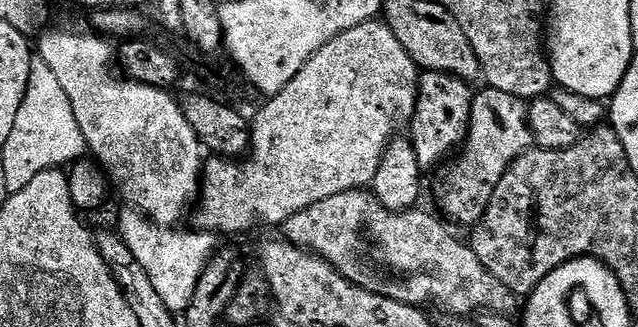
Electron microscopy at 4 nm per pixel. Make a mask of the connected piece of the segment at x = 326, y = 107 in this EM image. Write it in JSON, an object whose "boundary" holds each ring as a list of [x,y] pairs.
{"boundary":[[[378,19],[367,20],[363,24],[338,32],[328,44],[321,46],[321,50],[317,50],[317,54],[313,54],[313,58],[309,58],[309,62],[305,62],[305,66],[301,66],[301,70],[297,70],[293,82],[289,82],[289,86],[285,86],[285,90],[281,90],[266,101],[267,105],[256,114],[255,120],[253,116],[249,124],[251,147],[246,158],[238,160],[212,155],[204,163],[197,203],[193,208],[193,216],[195,212],[194,227],[204,232],[222,234],[222,232],[247,232],[250,228],[257,227],[258,224],[282,226],[289,218],[293,218],[293,214],[297,214],[309,206],[317,206],[317,202],[325,202],[325,198],[333,198],[333,194],[363,190],[374,185],[377,166],[381,164],[381,158],[385,154],[388,144],[396,135],[395,127],[398,126],[399,120],[406,121],[415,113],[415,95],[419,89],[420,75],[421,69],[415,65],[413,58],[409,58],[409,50],[405,50],[405,46],[401,46],[401,42],[397,42],[393,30],[389,30],[386,22],[380,22]]]}

